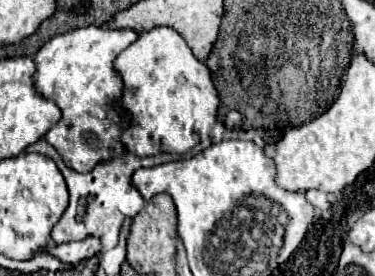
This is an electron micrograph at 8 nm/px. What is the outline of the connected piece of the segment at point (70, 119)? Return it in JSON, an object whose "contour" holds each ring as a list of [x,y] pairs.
{"contour":[[[88,25],[52,37],[34,55],[34,87],[42,97],[54,101],[62,111],[60,121],[48,129],[44,139],[62,155],[64,163],[74,171],[88,173],[96,163],[110,157],[112,147],[114,157],[124,153],[120,133],[130,125],[130,119],[124,111],[118,109],[122,81],[112,69],[112,61],[136,39],[138,35],[130,29]]]}

